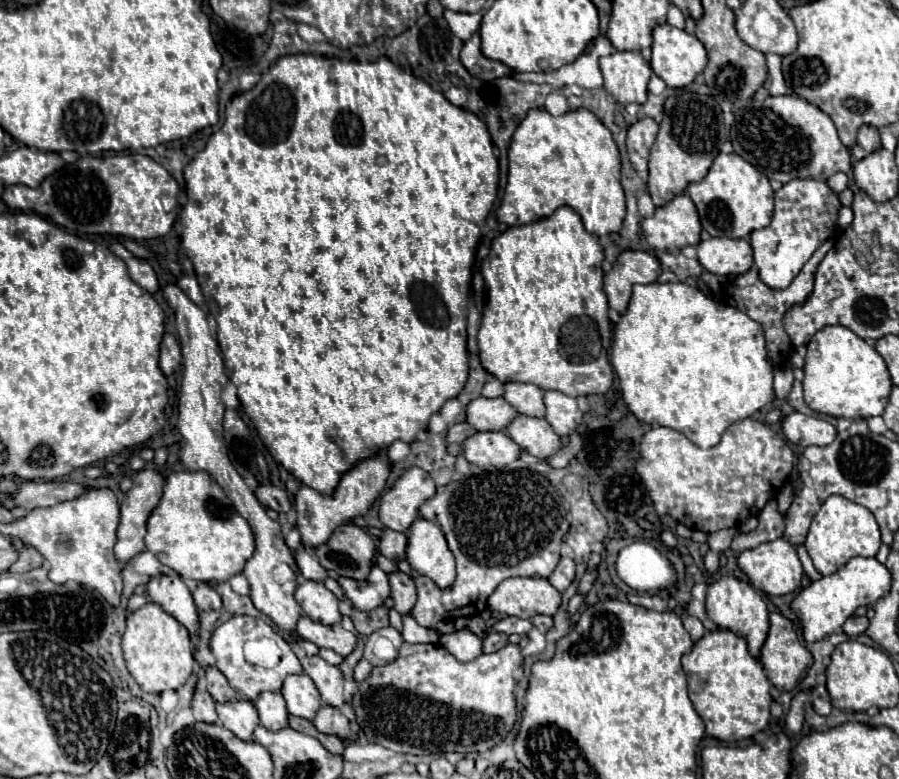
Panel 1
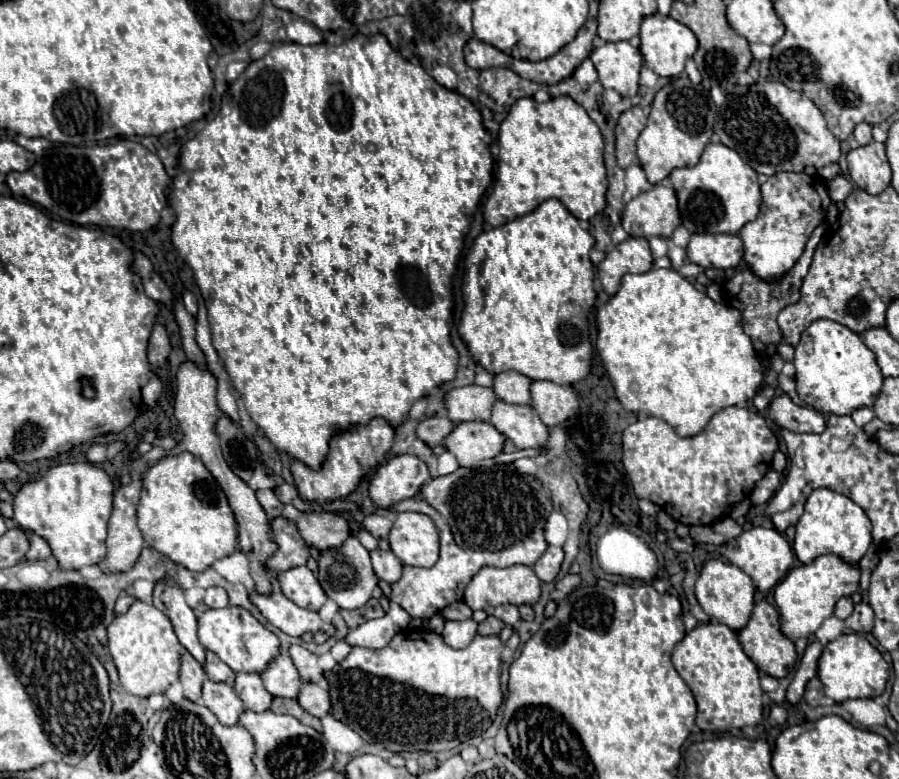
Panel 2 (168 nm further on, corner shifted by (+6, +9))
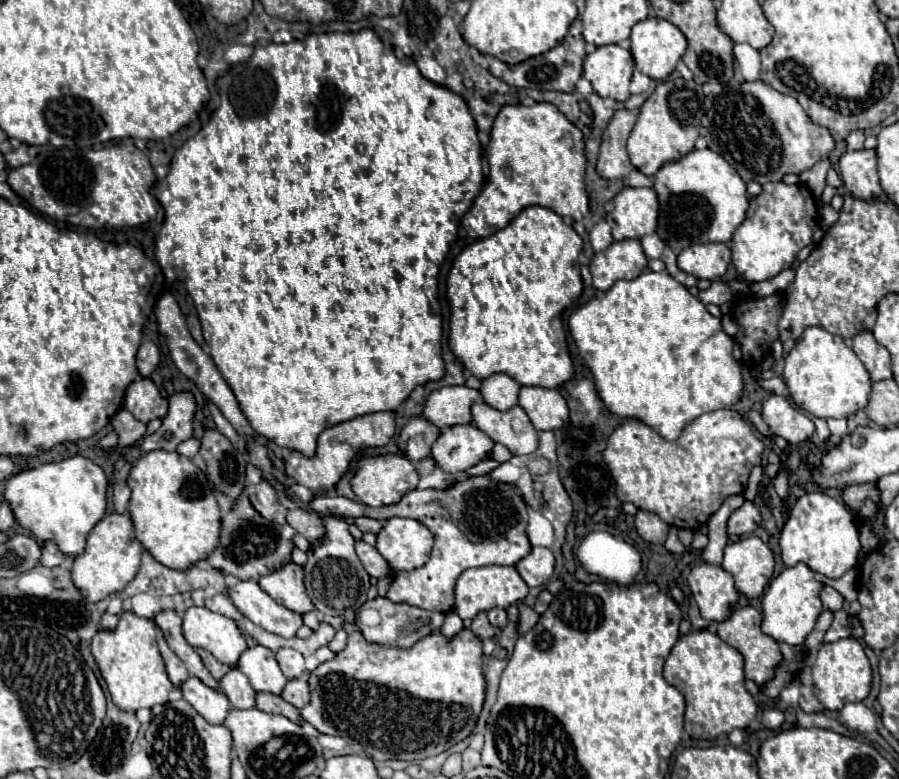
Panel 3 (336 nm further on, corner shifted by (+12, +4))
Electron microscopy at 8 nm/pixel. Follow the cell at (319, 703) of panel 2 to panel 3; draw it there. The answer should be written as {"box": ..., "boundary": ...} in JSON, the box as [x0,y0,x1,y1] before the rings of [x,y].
{"box":[282,678,310,710],"boundary":[[[294,678],[290,680],[284,690],[282,690],[282,698],[290,704],[294,704],[298,710],[302,710],[306,706],[306,702],[310,702],[310,688],[308,688],[308,680],[306,678]]]}

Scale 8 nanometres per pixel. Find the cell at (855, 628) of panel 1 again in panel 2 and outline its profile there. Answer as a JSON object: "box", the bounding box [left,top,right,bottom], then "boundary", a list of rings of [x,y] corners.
{"box":[834,597,854,619],"boundary":[[[840,597],[836,607],[834,607],[834,615],[840,617],[840,619],[846,619],[850,613],[854,611],[854,603],[850,597]]]}

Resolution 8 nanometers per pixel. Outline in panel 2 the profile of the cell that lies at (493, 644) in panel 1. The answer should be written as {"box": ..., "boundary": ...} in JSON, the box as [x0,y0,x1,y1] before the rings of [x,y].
{"box":[478,615,504,635],"boundary":[[[488,615],[482,623],[478,623],[478,635],[498,635],[502,631],[504,623],[496,619],[494,615]]]}

